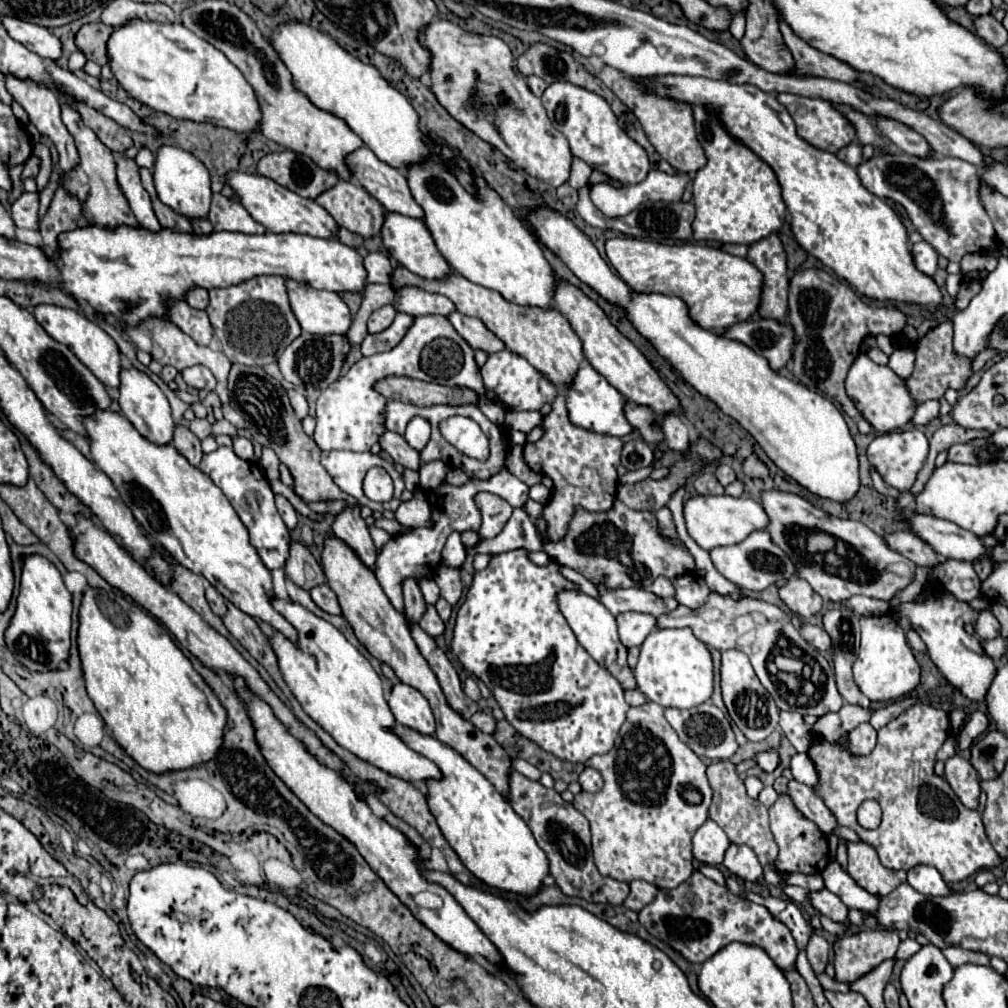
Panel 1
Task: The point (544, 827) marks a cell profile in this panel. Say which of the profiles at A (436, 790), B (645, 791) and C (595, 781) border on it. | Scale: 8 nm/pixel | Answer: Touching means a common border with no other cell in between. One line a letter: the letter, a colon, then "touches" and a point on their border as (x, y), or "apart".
A: touches (531, 832)
B: touches (591, 848)
C: apart

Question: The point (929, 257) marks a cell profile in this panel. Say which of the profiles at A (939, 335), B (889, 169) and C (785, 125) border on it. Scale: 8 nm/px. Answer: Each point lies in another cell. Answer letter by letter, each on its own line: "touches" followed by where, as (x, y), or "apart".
A: apart
B: touches (931, 246)
C: touches (916, 266)

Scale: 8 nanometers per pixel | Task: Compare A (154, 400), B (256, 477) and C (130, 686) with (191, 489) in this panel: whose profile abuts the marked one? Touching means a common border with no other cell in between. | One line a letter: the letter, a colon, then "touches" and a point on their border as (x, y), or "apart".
A: touches (139, 431)
B: touches (237, 516)
C: apart

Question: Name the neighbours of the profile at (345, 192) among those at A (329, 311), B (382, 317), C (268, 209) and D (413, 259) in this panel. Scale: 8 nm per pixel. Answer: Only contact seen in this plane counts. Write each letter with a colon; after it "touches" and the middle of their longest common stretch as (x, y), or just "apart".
A: apart
B: apart
C: touches (327, 212)
D: touches (382, 224)

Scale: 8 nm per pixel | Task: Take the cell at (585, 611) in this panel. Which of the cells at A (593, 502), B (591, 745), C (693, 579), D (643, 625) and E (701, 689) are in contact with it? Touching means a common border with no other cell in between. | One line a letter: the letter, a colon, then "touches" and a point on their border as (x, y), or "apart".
A: apart
B: touches (579, 641)
C: apart
D: touches (618, 633)
E: touches (635, 677)

